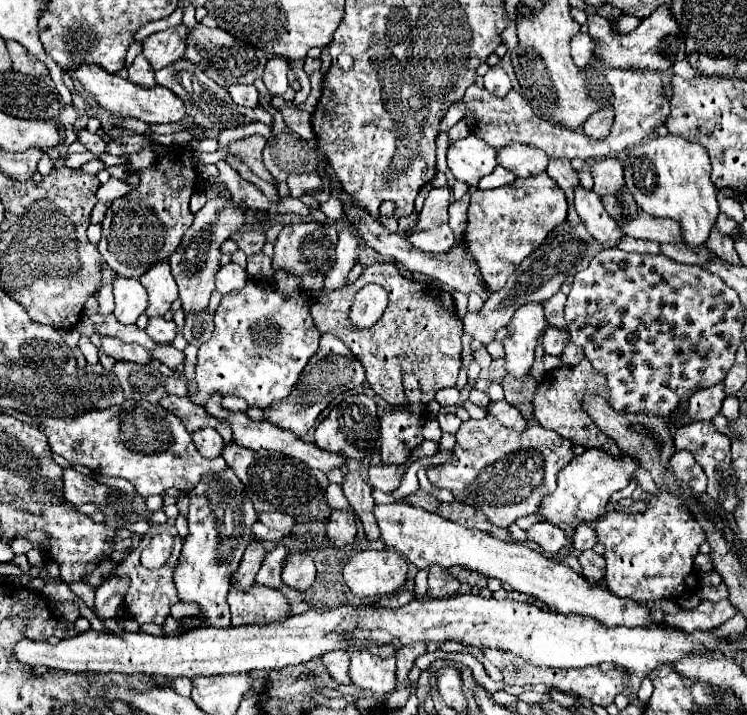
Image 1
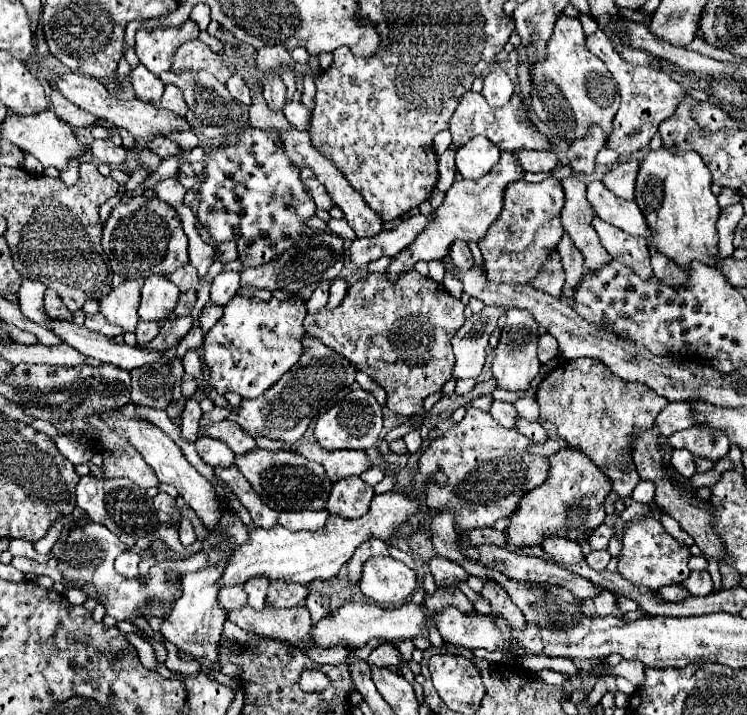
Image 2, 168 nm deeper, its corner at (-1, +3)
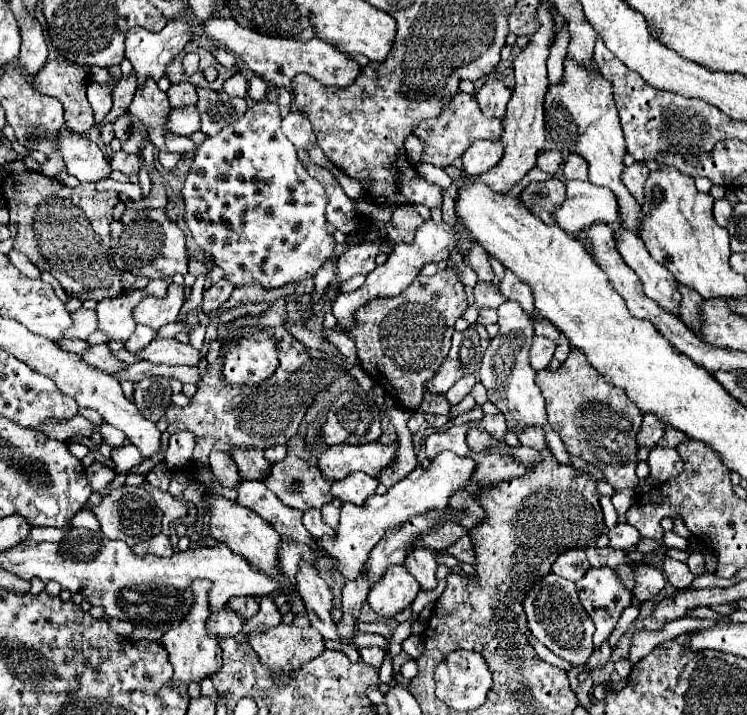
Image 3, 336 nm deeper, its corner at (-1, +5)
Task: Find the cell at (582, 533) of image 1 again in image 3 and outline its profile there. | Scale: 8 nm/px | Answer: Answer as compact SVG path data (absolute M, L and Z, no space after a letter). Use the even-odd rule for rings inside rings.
M617 523L617 527L609 529L607 537L609 537L609 547L623 549L623 551L635 549L635 545L641 539L641 535L637 533L637 529L633 529L629 523Z

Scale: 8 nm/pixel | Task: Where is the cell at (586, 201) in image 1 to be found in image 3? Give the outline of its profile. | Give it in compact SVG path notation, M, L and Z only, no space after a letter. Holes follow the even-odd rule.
M619 227L615 231L615 245L623 261L639 275L645 295L657 301L665 311L677 315L681 301L677 281L661 263L653 261L641 237L637 237L637 233L631 229Z

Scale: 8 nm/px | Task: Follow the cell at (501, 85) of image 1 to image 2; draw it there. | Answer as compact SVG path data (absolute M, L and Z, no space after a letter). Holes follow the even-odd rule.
M499 67L489 69L485 75L485 81L483 81L481 95L487 99L487 103L491 107L503 107L505 103L509 103L509 99L513 95L513 83L511 83L509 75Z

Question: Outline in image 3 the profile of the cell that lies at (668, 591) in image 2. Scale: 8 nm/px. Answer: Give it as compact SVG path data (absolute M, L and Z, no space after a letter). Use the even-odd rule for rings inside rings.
M637 565L635 567L635 589L633 589L633 595L643 603L647 599L653 599L663 587L665 587L665 575L655 569L655 567L649 567L649 565Z

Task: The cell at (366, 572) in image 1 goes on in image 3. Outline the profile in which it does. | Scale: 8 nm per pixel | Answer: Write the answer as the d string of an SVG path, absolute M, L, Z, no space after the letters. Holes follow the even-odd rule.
M393 565L371 587L367 601L379 615L395 617L399 611L413 603L419 591L421 585L417 585L417 579L413 579L409 571L403 565Z

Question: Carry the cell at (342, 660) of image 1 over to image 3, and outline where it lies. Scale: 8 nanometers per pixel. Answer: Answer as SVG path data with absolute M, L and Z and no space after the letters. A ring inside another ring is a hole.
M279 623L267 631L261 631L261 633L249 633L249 645L257 651L257 655L261 657L261 663L267 665L273 673L281 673L281 675L275 675L277 677L277 683L285 683L287 677L283 673L287 671L295 671L301 663L305 661L311 661L315 657L319 657L323 651L325 651L325 641L323 637L317 633L317 629L313 629L311 625L307 627L297 627L295 623Z

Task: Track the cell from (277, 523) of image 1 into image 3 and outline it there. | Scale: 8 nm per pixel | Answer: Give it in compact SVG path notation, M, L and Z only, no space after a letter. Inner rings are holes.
M309 509L303 515L303 525L305 529L313 535L313 537L325 537L329 533L333 533L333 529L321 519L321 511L319 509Z

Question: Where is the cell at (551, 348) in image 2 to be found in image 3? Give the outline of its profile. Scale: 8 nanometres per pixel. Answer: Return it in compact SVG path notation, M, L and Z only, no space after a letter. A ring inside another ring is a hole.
M535 335L533 337L533 345L531 345L531 353L529 353L529 361L533 365L535 371L541 371L549 365L549 361L553 359L553 353L555 353L555 341L547 339L547 337L539 337Z

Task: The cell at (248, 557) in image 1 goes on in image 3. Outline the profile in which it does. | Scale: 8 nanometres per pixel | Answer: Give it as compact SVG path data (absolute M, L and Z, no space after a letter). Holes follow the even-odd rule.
M229 605L211 611L209 617L209 633L217 633L221 635L235 635L243 629L245 619L241 617L241 613L235 613L229 609Z

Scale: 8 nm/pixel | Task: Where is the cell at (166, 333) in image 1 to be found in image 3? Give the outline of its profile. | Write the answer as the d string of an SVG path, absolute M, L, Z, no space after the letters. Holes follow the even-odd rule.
M137 325L137 329L135 329L135 333L129 337L129 341L125 343L125 349L129 351L129 353L137 353L137 349L143 349L145 345L149 345L149 341L153 341L153 337L155 337L157 333L153 331L153 329L149 329L149 327L145 327L145 325Z

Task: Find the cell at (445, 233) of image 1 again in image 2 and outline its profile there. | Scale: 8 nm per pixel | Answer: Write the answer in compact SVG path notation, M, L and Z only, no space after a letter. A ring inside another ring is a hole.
M455 241L455 243L451 245L451 249L449 249L449 257L453 259L455 267L459 267L459 269L475 267L473 255L471 255L471 251L469 251L469 247L467 247L465 241Z

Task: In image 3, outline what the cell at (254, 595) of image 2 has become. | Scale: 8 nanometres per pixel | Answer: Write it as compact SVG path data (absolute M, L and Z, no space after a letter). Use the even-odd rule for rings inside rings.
M233 597L233 601L229 601L229 607L233 611L239 611L245 619L251 619L257 613L259 603L257 597Z

